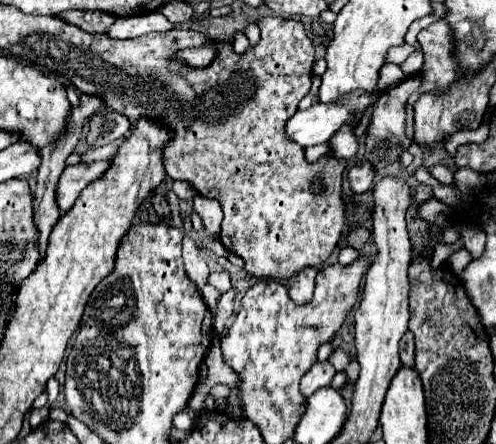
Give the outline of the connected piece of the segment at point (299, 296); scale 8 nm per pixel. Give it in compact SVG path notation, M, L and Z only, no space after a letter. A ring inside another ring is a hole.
M305 269L295 275L295 281L289 287L289 297L297 305L307 305L313 299L313 289L315 289L315 269Z

